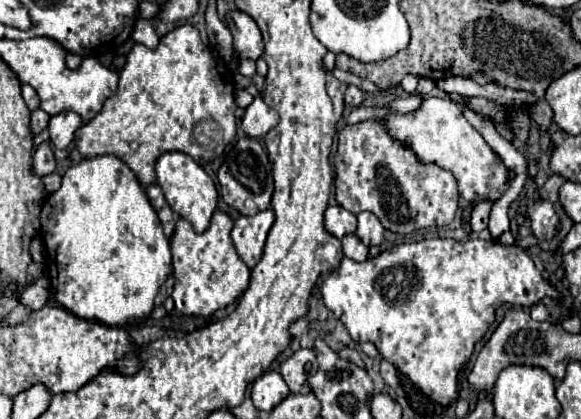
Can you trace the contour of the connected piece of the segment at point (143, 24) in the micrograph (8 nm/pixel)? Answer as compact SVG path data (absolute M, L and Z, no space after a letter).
M140 17L140 19L136 21L132 39L134 39L134 43L142 43L142 45L146 45L148 49L154 49L154 47L158 45L158 35L156 35L154 21Z

